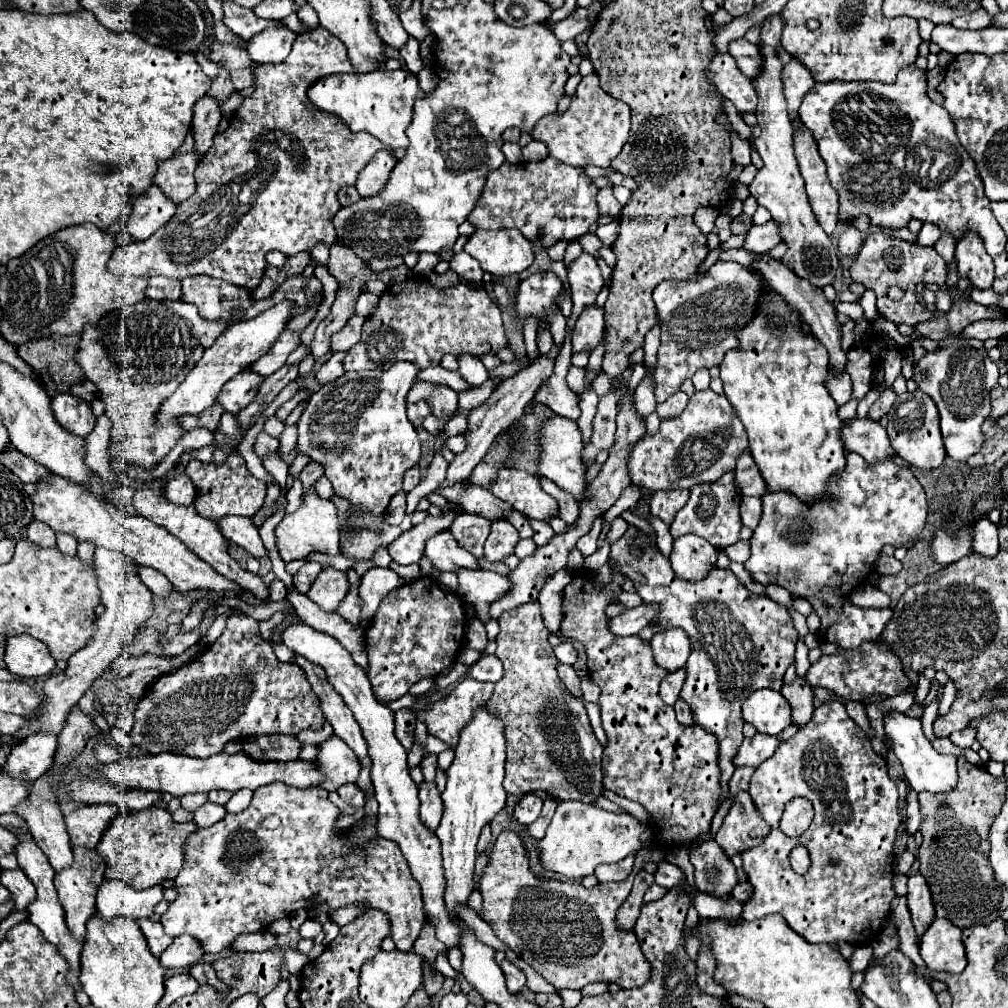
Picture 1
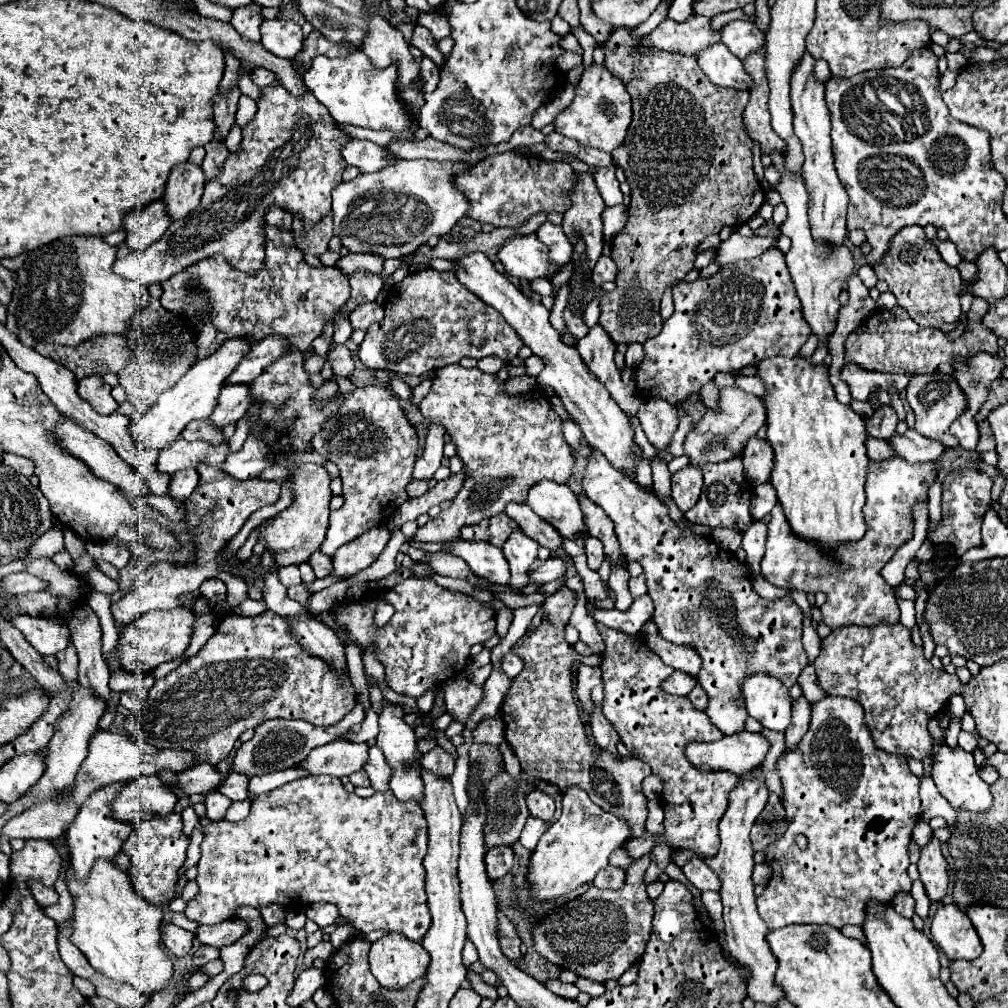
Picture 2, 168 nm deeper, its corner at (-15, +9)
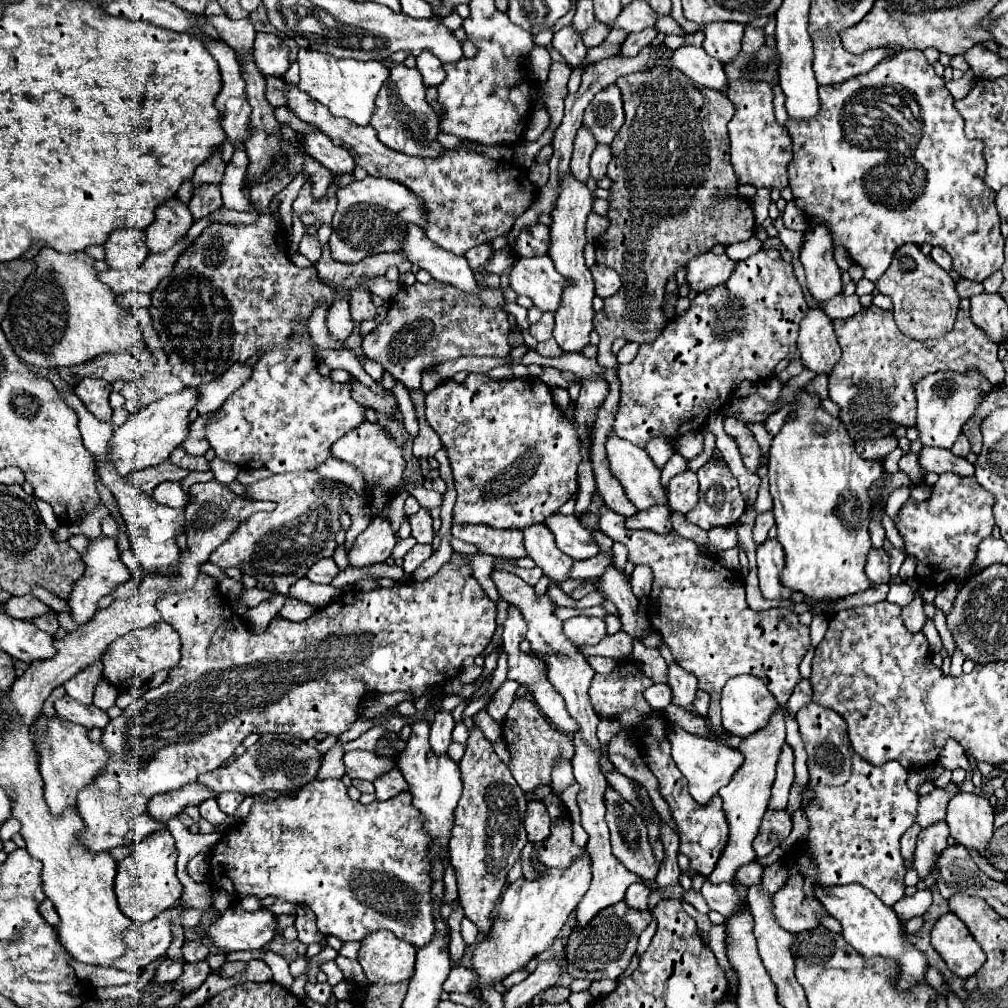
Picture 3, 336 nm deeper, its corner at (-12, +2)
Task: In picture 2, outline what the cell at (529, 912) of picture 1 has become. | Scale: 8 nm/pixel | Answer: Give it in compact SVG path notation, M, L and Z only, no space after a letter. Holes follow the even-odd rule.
M650 856L634 860L626 870L626 880L620 890L600 890L590 886L586 894L570 900L568 904L552 910L542 920L532 924L534 950L548 962L570 968L582 978L596 982L616 980L630 966L634 966L650 940L652 932L652 900L646 896L644 872Z

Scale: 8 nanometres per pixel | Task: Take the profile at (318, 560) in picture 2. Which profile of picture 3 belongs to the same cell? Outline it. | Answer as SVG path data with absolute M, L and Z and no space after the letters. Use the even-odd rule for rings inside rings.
M321 559L317 561L309 573L307 573L307 579L313 581L313 583L331 583L331 579L339 573L337 565L333 563L333 559Z

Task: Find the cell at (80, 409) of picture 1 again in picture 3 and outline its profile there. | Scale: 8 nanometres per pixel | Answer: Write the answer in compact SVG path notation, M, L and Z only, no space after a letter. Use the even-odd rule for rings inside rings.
M83 379L73 391L81 399L85 409L99 421L111 421L113 409L109 411L109 387L111 385L103 379Z

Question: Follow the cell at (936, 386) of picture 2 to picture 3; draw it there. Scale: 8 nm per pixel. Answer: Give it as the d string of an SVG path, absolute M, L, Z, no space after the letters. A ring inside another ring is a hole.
M973 367L965 373L957 371L937 371L927 375L915 385L917 393L917 429L921 433L921 441L927 447L941 447L949 449L957 435L961 433L961 427L967 419L973 417L975 409L979 407L983 395L987 395L993 389L993 385L985 379L985 375Z

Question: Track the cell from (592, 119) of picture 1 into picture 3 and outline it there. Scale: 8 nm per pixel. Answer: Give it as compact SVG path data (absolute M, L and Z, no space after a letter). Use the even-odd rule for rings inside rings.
M617 85L599 91L585 109L583 123L593 131L597 143L611 143L623 123L623 101Z

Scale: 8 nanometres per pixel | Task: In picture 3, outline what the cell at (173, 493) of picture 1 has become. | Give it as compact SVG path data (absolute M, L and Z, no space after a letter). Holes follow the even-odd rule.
M163 481L153 489L153 499L157 499L157 503L161 505L169 505L169 507L183 507L187 503L185 493L181 491L181 485L175 481Z

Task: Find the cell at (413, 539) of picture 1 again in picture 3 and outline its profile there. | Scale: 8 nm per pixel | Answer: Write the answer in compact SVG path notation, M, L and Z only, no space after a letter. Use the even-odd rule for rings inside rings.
M471 373L463 383L447 379L425 395L425 419L439 435L451 463L457 489L453 523L501 523L489 527L525 529L557 513L577 491L577 463L581 461L577 431L553 403L551 387L539 377L497 381Z

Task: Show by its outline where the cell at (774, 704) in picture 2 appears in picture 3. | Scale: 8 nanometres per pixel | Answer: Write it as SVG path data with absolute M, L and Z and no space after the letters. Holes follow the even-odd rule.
M739 675L725 683L721 695L721 723L729 735L747 737L761 729L769 715L777 709L777 701L761 679Z

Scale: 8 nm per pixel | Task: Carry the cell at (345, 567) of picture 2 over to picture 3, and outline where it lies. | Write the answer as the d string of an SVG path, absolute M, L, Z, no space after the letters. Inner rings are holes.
M373 517L371 525L355 539L353 549L349 551L349 561L353 567L383 563L391 555L395 543L397 539L389 521Z

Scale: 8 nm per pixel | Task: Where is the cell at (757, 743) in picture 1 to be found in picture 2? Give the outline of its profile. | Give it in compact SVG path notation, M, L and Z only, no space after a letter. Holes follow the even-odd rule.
M740 732L724 736L718 742L692 742L686 746L690 764L704 770L728 770L744 776L758 768L770 750L770 742L762 734Z

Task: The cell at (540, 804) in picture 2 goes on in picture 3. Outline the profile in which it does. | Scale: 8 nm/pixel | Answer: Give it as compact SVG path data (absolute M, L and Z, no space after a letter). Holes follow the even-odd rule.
M529 801L527 813L525 813L525 831L529 843L541 843L549 837L549 813L543 801Z

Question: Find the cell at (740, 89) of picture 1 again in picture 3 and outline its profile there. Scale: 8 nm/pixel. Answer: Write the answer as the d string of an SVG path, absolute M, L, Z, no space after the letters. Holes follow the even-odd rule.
M681 45L673 51L671 65L685 73L693 83L711 87L721 91L727 77L723 71L723 63L709 57L701 47L695 45Z

